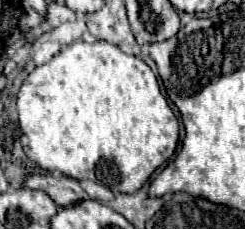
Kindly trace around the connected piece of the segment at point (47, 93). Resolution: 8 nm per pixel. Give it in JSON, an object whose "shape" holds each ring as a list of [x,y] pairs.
{"shape":[[[77,40],[47,64],[37,66],[17,94],[19,128],[27,142],[21,142],[29,160],[45,170],[57,170],[69,178],[89,178],[105,184],[111,192],[137,192],[149,176],[165,164],[179,140],[179,122],[161,96],[153,70],[139,58],[121,52],[115,44],[97,40],[93,44]]]}

